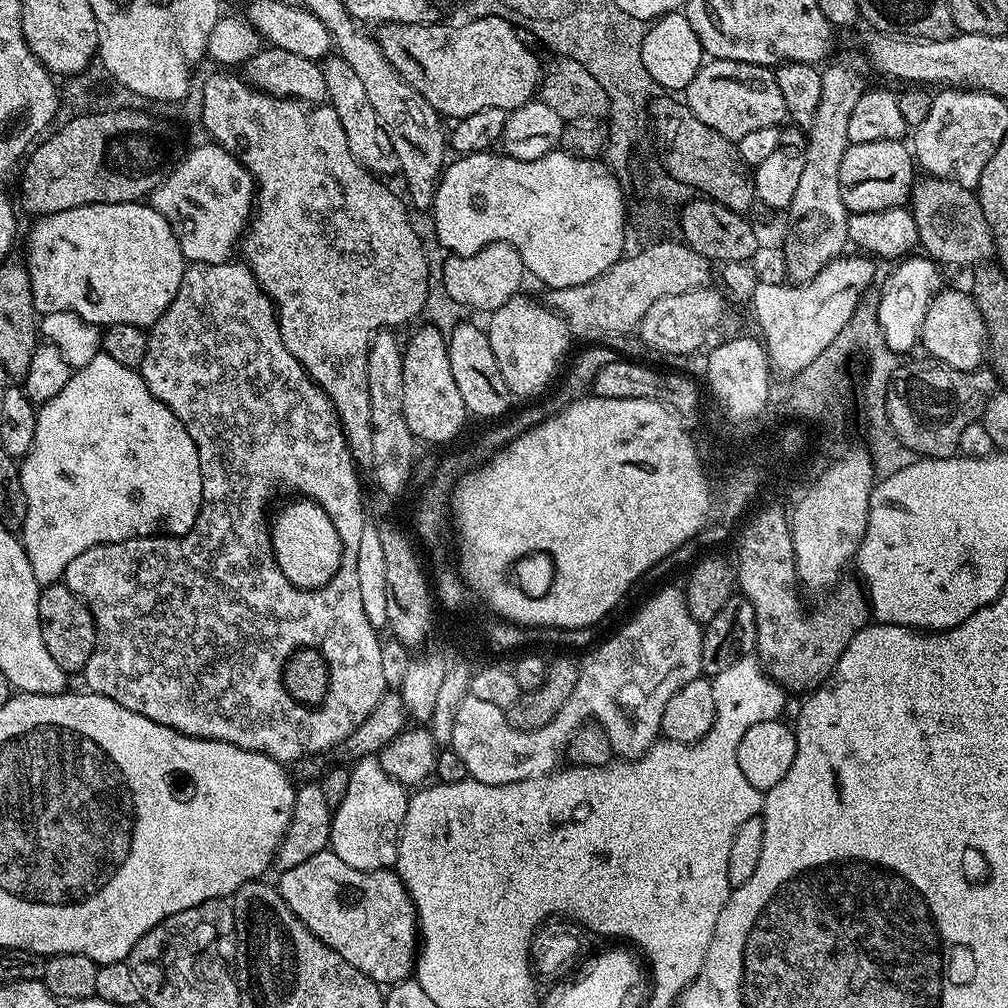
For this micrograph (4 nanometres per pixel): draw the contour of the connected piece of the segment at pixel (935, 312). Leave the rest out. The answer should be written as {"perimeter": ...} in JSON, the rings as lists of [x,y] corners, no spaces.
{"perimeter":[[[941,287],[928,301],[918,324],[918,340],[929,352],[933,361],[948,364],[954,370],[976,372],[980,363],[985,363],[988,346],[988,331],[978,314],[976,304],[967,291]]]}

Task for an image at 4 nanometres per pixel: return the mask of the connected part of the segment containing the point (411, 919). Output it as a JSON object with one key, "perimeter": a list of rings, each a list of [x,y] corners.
{"perimeter":[[[325,850],[314,854],[313,857],[307,858],[304,862],[294,866],[293,869],[286,869],[279,873],[280,881],[278,887],[282,898],[286,902],[286,906],[290,906],[290,910],[294,910],[294,914],[303,922],[315,936],[324,944],[328,944],[339,954],[350,966],[354,966],[357,972],[366,974],[375,984],[381,986],[391,986],[400,983],[401,980],[409,979],[414,972],[414,957],[417,955],[418,925],[416,923],[416,908],[412,905],[412,900],[408,897],[408,890],[400,877],[392,870],[381,870],[379,872],[363,872],[362,870],[354,870],[354,866],[346,866],[346,862],[342,862],[342,858],[338,858],[338,854],[334,854],[331,850]]]}

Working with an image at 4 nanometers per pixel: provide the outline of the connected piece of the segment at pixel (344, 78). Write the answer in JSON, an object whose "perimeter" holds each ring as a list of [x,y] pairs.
{"perimeter":[[[341,58],[325,59],[322,67],[328,91],[327,103],[338,114],[338,122],[342,122],[342,130],[346,130],[346,142],[356,160],[377,177],[389,178],[388,176],[394,174],[396,176],[400,172],[400,166],[395,156],[394,146],[391,145],[386,130],[380,125],[378,114],[370,104],[369,95],[366,94],[361,79]]]}

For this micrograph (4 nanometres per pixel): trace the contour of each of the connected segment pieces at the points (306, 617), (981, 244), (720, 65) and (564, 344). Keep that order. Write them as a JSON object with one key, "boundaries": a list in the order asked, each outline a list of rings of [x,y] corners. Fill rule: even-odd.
{"boundaries":[[[[229,262],[226,264],[189,263],[187,267],[185,267],[184,277],[178,286],[178,294],[174,298],[174,302],[170,302],[170,306],[174,306],[174,308],[184,308],[184,310],[180,310],[180,312],[192,312],[192,314],[186,314],[186,316],[184,316],[184,318],[186,318],[186,322],[190,322],[190,320],[192,320],[192,322],[200,322],[200,324],[208,324],[208,322],[210,322],[210,326],[212,326],[212,328],[218,328],[218,332],[214,332],[214,334],[218,336],[218,344],[220,344],[220,368],[222,368],[222,372],[220,372],[220,380],[218,380],[218,398],[216,398],[216,402],[214,402],[214,404],[190,404],[190,402],[186,402],[186,400],[182,400],[182,398],[180,398],[180,400],[178,400],[178,398],[174,400],[174,390],[164,390],[164,388],[160,386],[160,382],[152,380],[152,376],[154,376],[154,374],[152,374],[152,368],[150,368],[150,382],[146,382],[146,386],[150,390],[150,394],[154,394],[154,398],[161,400],[162,403],[165,404],[166,407],[168,407],[168,409],[171,410],[171,412],[173,412],[173,414],[176,415],[178,419],[180,419],[182,426],[186,426],[186,430],[190,434],[190,438],[194,438],[194,446],[198,446],[198,462],[200,463],[200,473],[202,474],[202,506],[200,507],[200,513],[196,519],[196,524],[185,536],[165,536],[161,534],[159,536],[140,536],[137,540],[124,540],[120,544],[99,544],[90,550],[86,550],[86,554],[78,554],[78,558],[74,558],[74,562],[70,562],[70,566],[66,566],[62,583],[67,586],[68,589],[70,589],[71,592],[76,595],[80,601],[83,602],[83,604],[87,606],[88,611],[92,613],[92,623],[96,626],[96,645],[90,654],[90,658],[86,662],[86,666],[84,667],[84,671],[82,673],[82,679],[88,683],[85,684],[87,691],[97,692],[99,696],[105,696],[114,702],[118,702],[122,706],[126,706],[126,710],[134,710],[138,714],[142,714],[146,718],[150,718],[162,726],[170,726],[174,730],[178,730],[187,736],[202,738],[203,740],[221,740],[222,742],[230,742],[242,750],[261,752],[262,754],[272,756],[275,760],[281,762],[295,762],[297,760],[304,759],[305,756],[315,756],[318,753],[327,753],[326,750],[331,746],[331,744],[336,744],[336,746],[343,745],[346,737],[348,737],[348,735],[354,729],[356,729],[358,725],[366,719],[367,716],[369,716],[369,714],[372,712],[372,707],[376,705],[376,703],[379,702],[380,699],[384,696],[385,689],[389,687],[389,684],[386,678],[383,677],[382,660],[333,660],[332,658],[327,660],[328,692],[324,695],[324,699],[319,707],[313,710],[311,707],[309,707],[309,705],[297,704],[294,697],[284,696],[284,692],[280,692],[280,684],[276,684],[276,660],[274,660],[274,652],[270,654],[270,652],[264,652],[266,648],[262,648],[262,652],[259,652],[259,654],[254,654],[251,646],[256,646],[256,644],[260,644],[260,646],[266,646],[266,644],[262,644],[262,642],[256,642],[256,640],[262,640],[262,638],[256,638],[256,636],[262,636],[262,634],[268,634],[270,630],[274,630],[274,622],[278,622],[276,626],[280,628],[280,632],[278,632],[280,636],[278,636],[278,638],[282,638],[282,626],[294,626],[294,624],[348,624],[348,626],[366,626],[367,616],[366,611],[363,610],[362,606],[361,589],[358,587],[357,575],[358,545],[361,543],[362,530],[364,524],[366,523],[366,517],[364,517],[364,498],[360,494],[360,480],[358,477],[356,477],[357,465],[353,461],[352,453],[348,450],[348,443],[344,437],[344,427],[341,426],[340,420],[336,416],[335,408],[333,408],[331,402],[328,401],[327,394],[321,390],[321,388],[319,388],[319,386],[313,382],[313,380],[308,379],[308,371],[304,369],[302,365],[299,364],[299,362],[294,358],[294,354],[290,354],[290,350],[286,350],[286,346],[282,342],[280,322],[277,313],[274,311],[272,299],[270,299],[269,296],[267,296],[265,293],[264,289],[256,283],[256,277],[253,276],[252,269],[249,268],[247,264],[243,262]],[[279,488],[285,488],[285,490],[288,492],[296,492],[292,494],[295,494],[300,498],[310,499],[313,502],[317,503],[318,506],[320,506],[322,510],[324,510],[326,514],[329,515],[330,520],[334,524],[334,529],[338,532],[338,538],[341,539],[341,564],[338,566],[338,570],[334,576],[320,588],[314,588],[311,590],[307,588],[296,588],[290,583],[290,581],[284,579],[284,574],[279,568],[278,562],[275,560],[275,554],[272,552],[271,538],[269,536],[270,524],[266,518],[264,521],[264,511],[266,511],[268,508],[268,499],[270,499],[271,496],[279,490]]],[[[938,176],[923,179],[913,183],[910,197],[919,247],[940,266],[953,264],[956,268],[972,270],[987,265],[995,257],[996,243],[982,214],[979,195],[971,188],[962,187],[957,180],[941,180]]],[[[709,59],[694,74],[682,96],[698,122],[706,122],[710,130],[718,130],[718,134],[733,142],[739,142],[754,130],[783,125],[789,119],[776,73],[762,64]]],[[[525,294],[511,296],[498,310],[494,310],[487,317],[486,331],[490,350],[494,350],[494,358],[498,358],[498,370],[502,370],[502,378],[506,378],[506,386],[513,397],[536,396],[556,376],[568,347],[574,343],[574,337],[568,330],[568,324],[557,312],[553,312],[547,303],[531,300]]]]}

